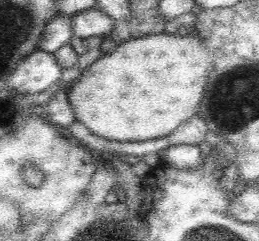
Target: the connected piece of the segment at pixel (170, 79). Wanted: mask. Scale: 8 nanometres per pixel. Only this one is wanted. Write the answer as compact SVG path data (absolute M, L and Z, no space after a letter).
M148 34L119 44L112 52L103 53L94 64L82 69L80 78L67 86L68 102L75 120L82 122L96 136L124 143L160 138L164 134L170 134L178 124L196 114L208 68L208 50L197 36L190 38L188 35Z

